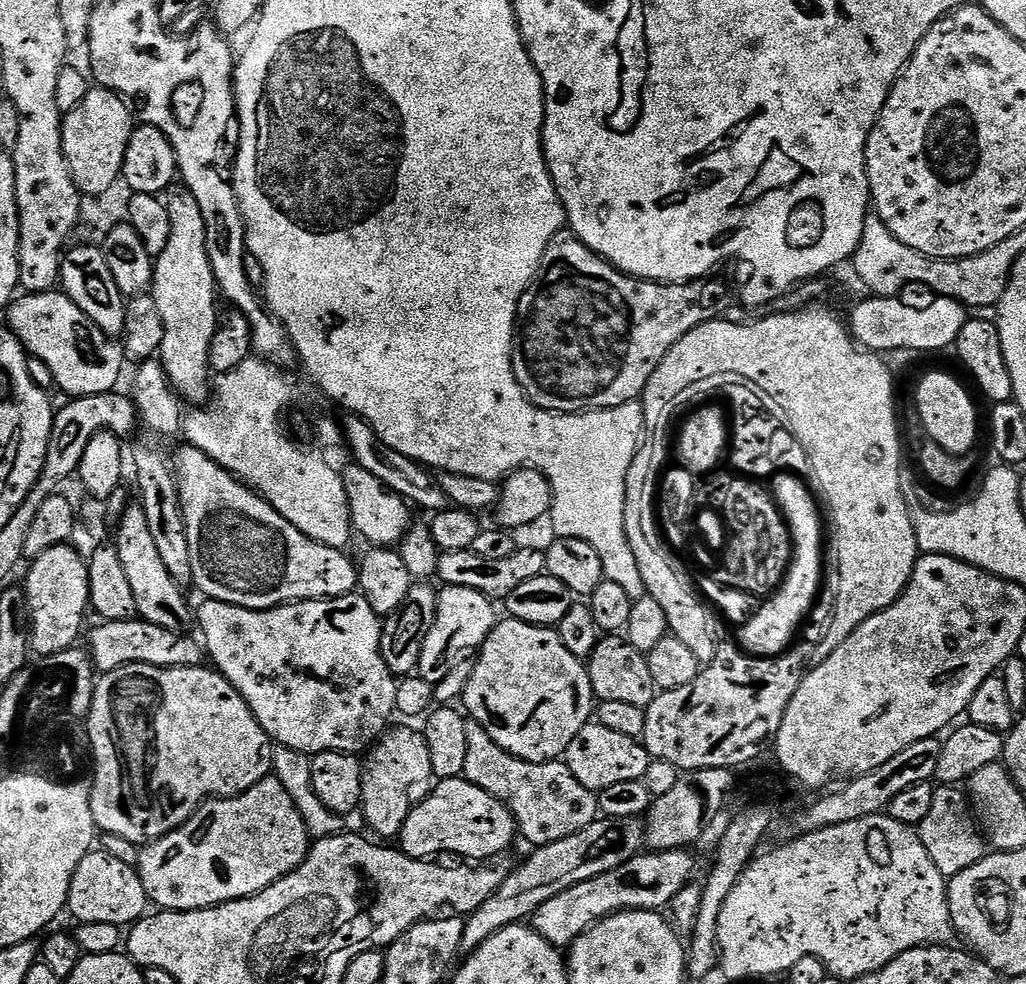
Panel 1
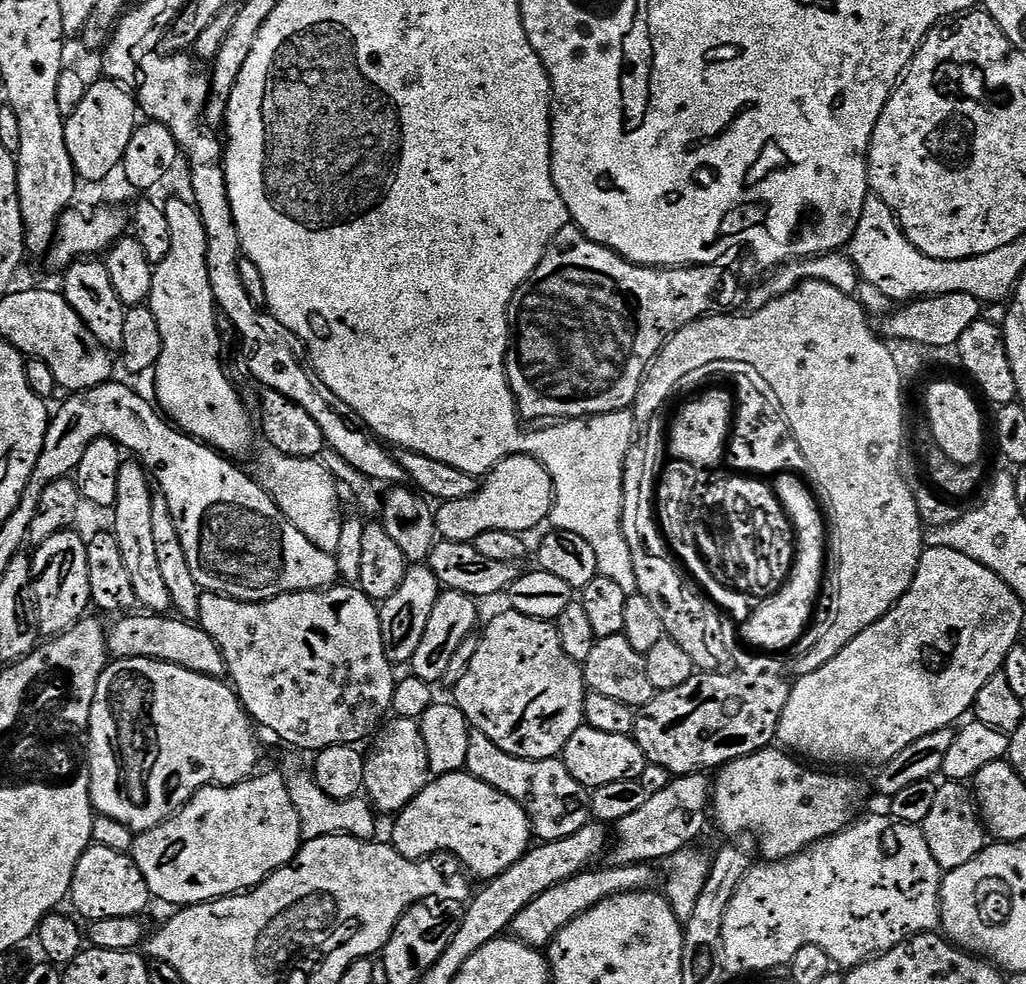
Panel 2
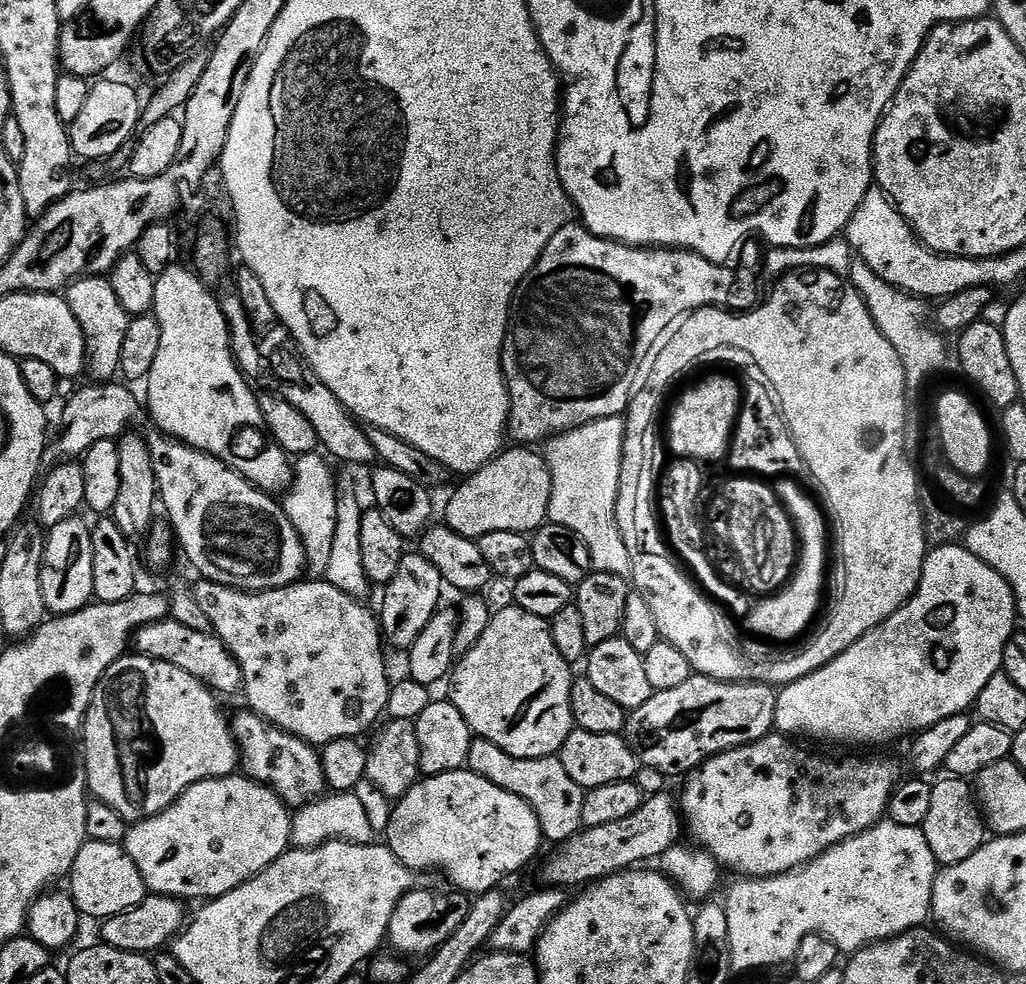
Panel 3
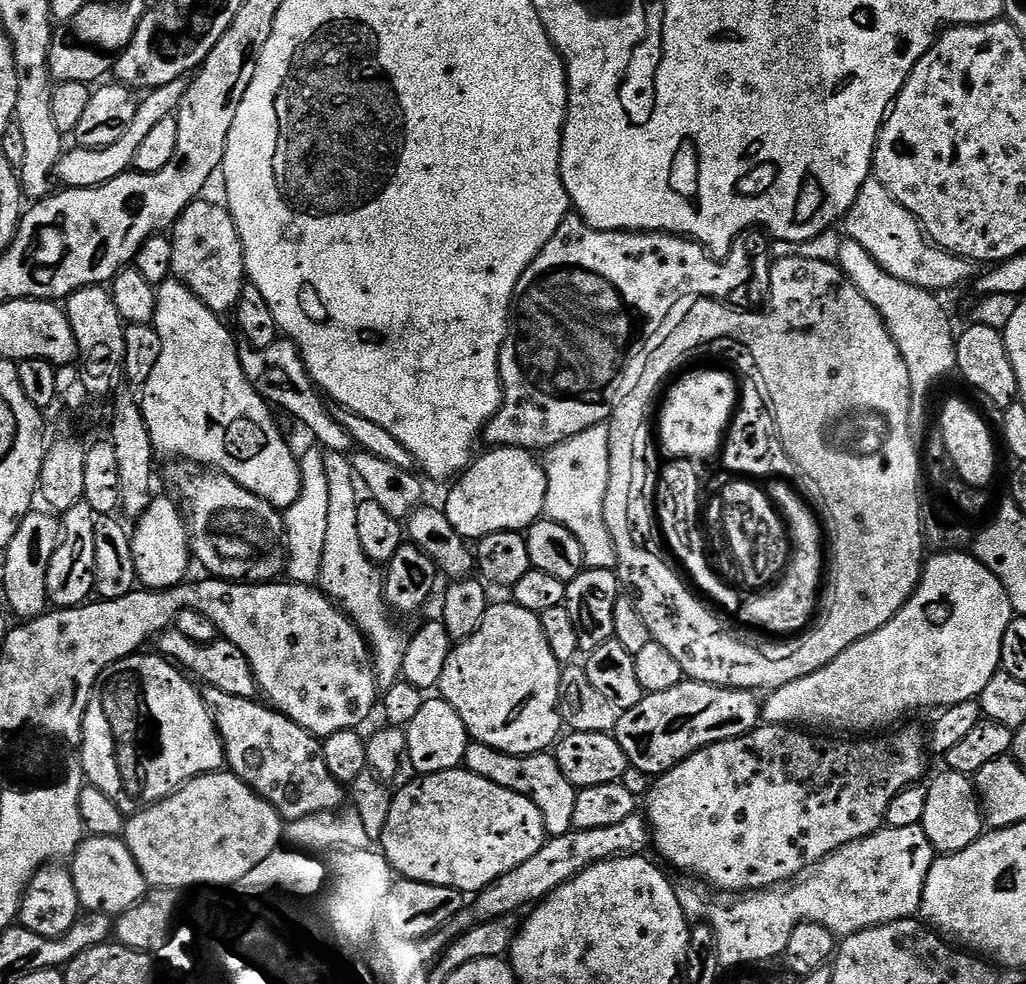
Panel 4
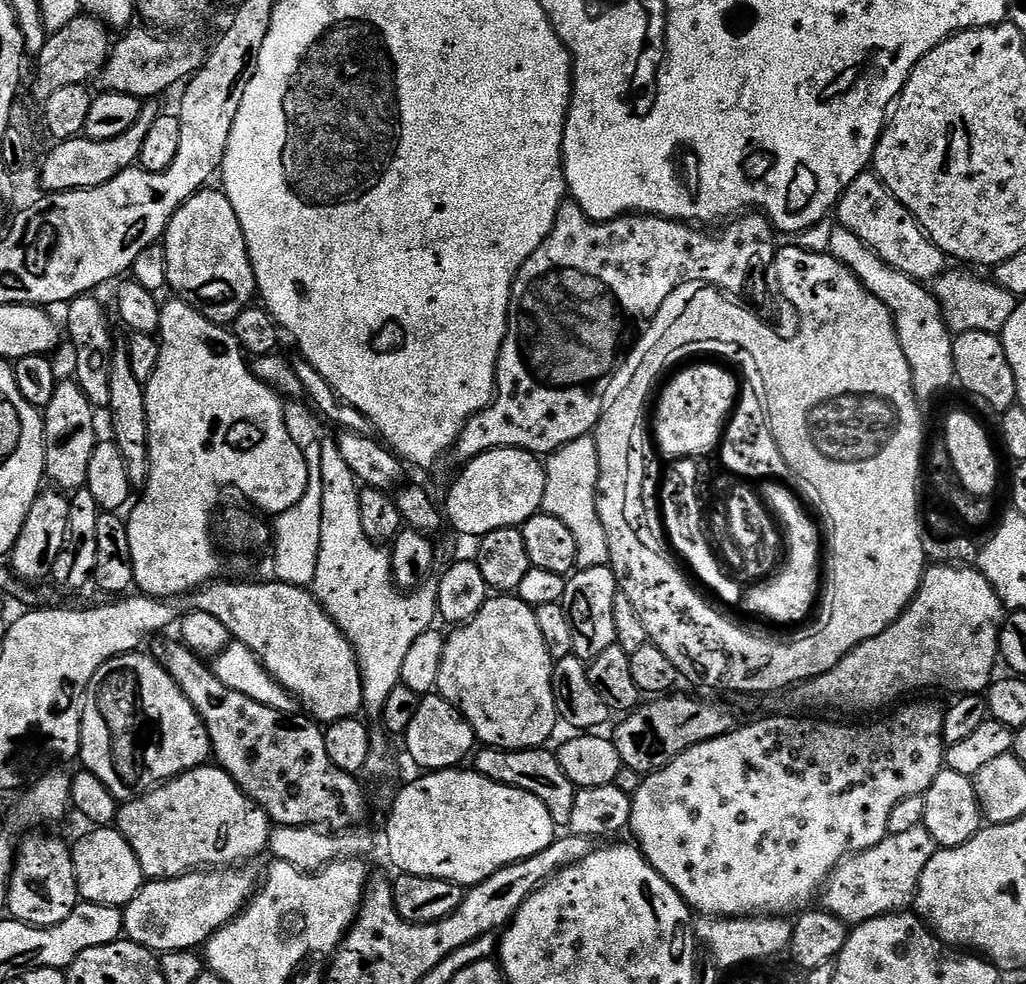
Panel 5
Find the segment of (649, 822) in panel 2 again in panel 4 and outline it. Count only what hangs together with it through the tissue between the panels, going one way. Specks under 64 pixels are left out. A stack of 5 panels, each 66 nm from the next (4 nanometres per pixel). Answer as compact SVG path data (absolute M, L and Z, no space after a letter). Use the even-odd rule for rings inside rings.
M637 814L618 822L614 826L602 826L602 830L573 830L545 839L542 850L534 858L526 858L522 866L502 874L489 888L483 888L475 897L476 905L472 912L477 921L493 920L499 916L519 913L519 908L527 909L546 899L551 892L558 890L570 878L582 874L590 866L603 860L612 860L615 856L639 856L650 848L650 829L643 815Z

